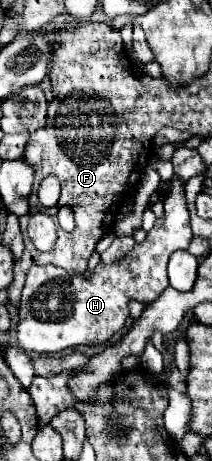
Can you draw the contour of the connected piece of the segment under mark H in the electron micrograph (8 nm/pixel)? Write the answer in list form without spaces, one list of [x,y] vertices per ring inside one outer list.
[[[174,178],[170,194],[164,198],[164,216],[156,220],[146,240],[142,244],[134,244],[134,248],[118,262],[114,264],[100,262],[90,276],[70,274],[58,266],[32,266],[28,270],[26,284],[22,290],[22,300],[20,300],[20,322],[16,330],[20,348],[24,348],[26,352],[36,352],[36,354],[56,354],[74,346],[108,344],[112,336],[124,328],[130,316],[130,306],[128,306],[130,300],[152,304],[168,288],[168,274],[166,274],[168,258],[176,250],[186,250],[190,240],[192,240],[192,230],[190,230],[190,214],[188,214],[186,198],[184,198],[184,184],[178,178]]]

